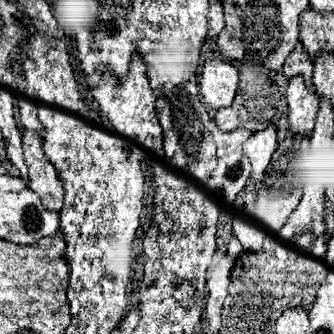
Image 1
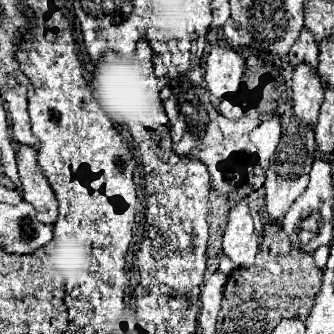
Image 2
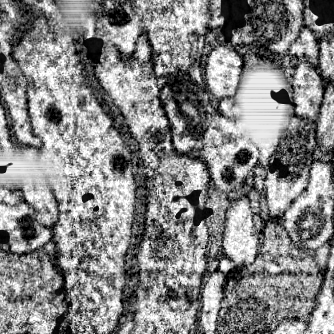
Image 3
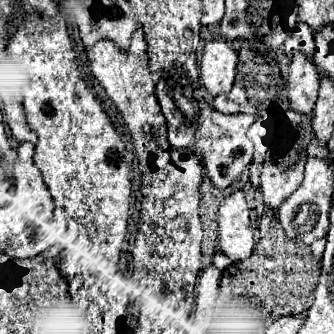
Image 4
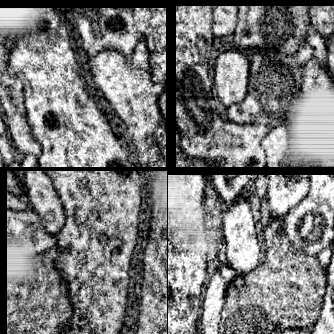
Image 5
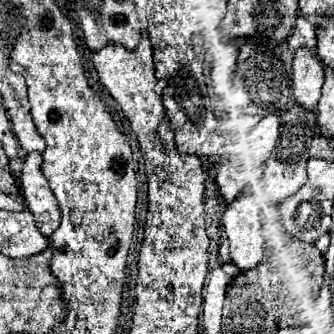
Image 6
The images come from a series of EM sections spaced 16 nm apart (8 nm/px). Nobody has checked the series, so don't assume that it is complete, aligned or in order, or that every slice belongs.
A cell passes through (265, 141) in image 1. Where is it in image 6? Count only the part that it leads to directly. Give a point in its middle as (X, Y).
(264, 135)

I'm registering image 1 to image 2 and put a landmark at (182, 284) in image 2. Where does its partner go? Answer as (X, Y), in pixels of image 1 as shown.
(189, 270)

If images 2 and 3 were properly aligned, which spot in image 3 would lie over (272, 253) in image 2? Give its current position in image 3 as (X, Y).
(272, 253)

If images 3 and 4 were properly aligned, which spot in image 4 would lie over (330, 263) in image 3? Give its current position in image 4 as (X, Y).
(325, 259)

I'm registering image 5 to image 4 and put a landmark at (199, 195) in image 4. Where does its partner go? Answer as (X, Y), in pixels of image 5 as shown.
(205, 206)

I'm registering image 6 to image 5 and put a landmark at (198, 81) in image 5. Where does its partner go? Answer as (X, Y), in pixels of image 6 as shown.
(192, 79)

